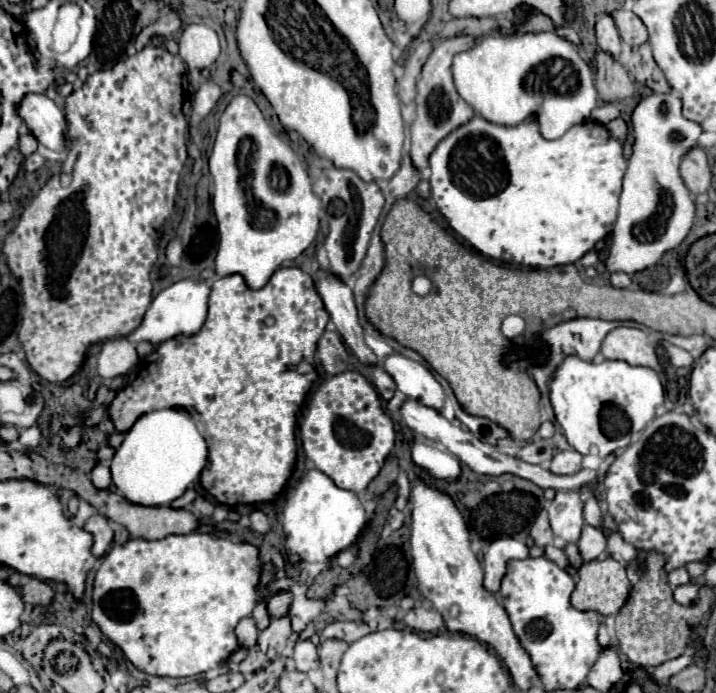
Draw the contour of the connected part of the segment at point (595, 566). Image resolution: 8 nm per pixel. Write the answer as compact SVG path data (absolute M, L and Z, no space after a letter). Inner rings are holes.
M612 558L582 564L578 576L572 594L572 606L578 610L594 610L602 616L610 616L624 606L630 594L626 568Z

